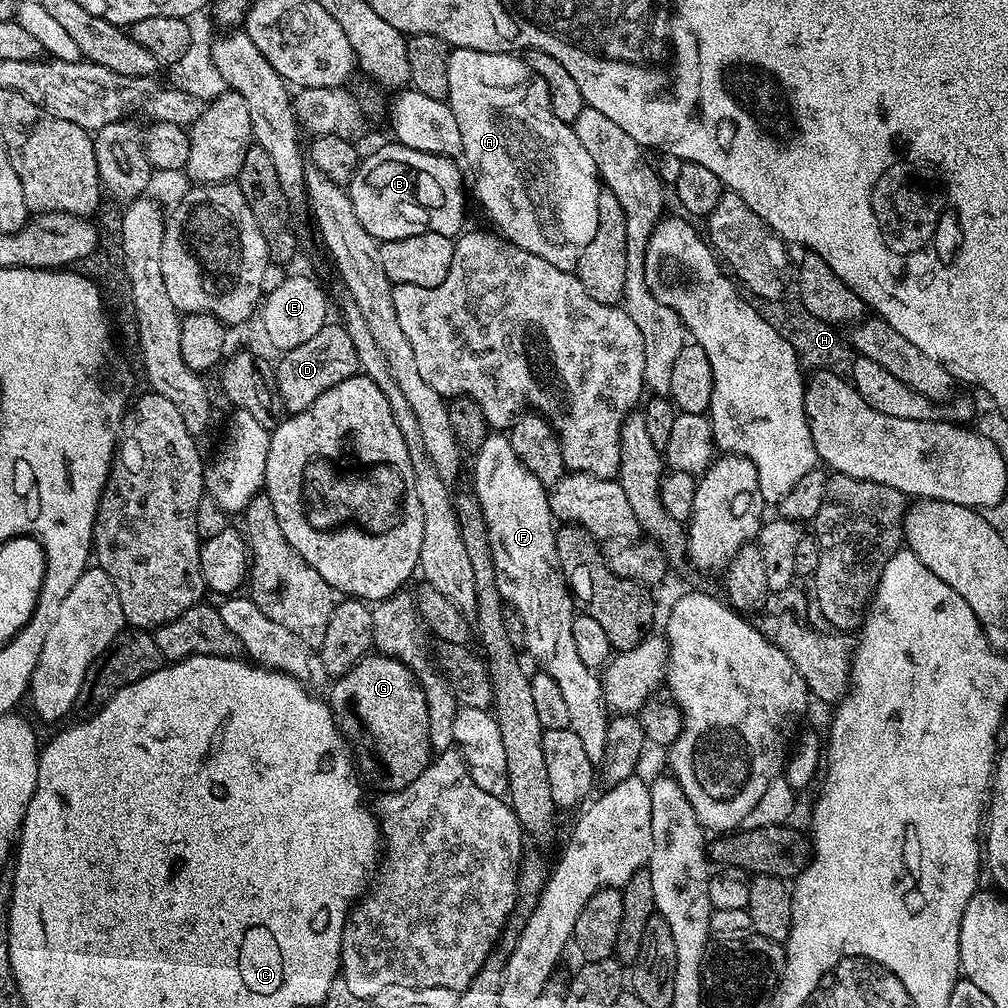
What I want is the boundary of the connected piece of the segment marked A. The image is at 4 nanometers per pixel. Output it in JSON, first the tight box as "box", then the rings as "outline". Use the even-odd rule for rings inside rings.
{"box":[447,48,602,272],"outline":[[[452,48],[448,53],[448,73],[450,74],[450,90],[447,102],[452,107],[454,122],[458,122],[458,130],[462,134],[462,156],[468,159],[472,167],[472,176],[476,179],[476,196],[482,207],[488,211],[488,216],[497,224],[499,235],[503,239],[517,244],[530,254],[538,254],[538,258],[546,258],[550,266],[558,266],[558,270],[571,272],[578,266],[582,258],[582,250],[590,246],[590,238],[594,238],[594,230],[598,230],[598,194],[602,191],[600,173],[596,170],[594,158],[590,158],[590,150],[578,142],[578,134],[572,125],[562,122],[552,109],[552,99],[548,93],[546,82],[534,74],[527,59],[510,52],[483,52],[473,48]]]}

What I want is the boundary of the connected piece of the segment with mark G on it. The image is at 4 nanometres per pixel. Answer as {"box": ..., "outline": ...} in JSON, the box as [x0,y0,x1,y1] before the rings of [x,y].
{"box":[326,654,434,793],"outline":[[[369,654],[363,656],[344,676],[335,677],[331,688],[332,693],[326,696],[327,703],[332,709],[332,715],[336,717],[336,725],[340,728],[341,734],[350,741],[351,747],[354,749],[354,760],[358,765],[359,771],[363,775],[365,772],[378,787],[388,788],[384,790],[387,790],[389,793],[397,792],[406,786],[410,786],[410,782],[414,782],[414,778],[418,778],[418,774],[422,774],[422,770],[426,770],[426,766],[434,756],[434,749],[430,742],[430,710],[426,710],[426,694],[422,694],[422,686],[418,682],[418,678],[414,678],[412,671],[402,662],[398,662],[394,658],[379,654]]]}

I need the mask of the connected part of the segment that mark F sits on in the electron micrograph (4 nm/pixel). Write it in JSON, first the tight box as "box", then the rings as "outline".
{"box":[472,434,610,766],"outline":[[[490,434],[482,442],[479,449],[474,452],[476,465],[472,472],[476,475],[476,488],[474,494],[482,506],[482,514],[488,531],[490,550],[494,558],[494,570],[496,571],[496,585],[500,595],[509,605],[516,607],[515,615],[525,623],[526,652],[529,652],[537,660],[539,667],[562,689],[562,695],[566,701],[566,707],[570,714],[568,727],[582,738],[582,747],[590,758],[592,765],[596,766],[604,759],[606,750],[606,730],[610,713],[604,703],[604,685],[601,677],[593,669],[578,658],[578,650],[574,647],[574,630],[572,629],[572,617],[574,615],[574,597],[568,590],[568,581],[564,579],[564,572],[560,569],[558,554],[556,553],[556,528],[552,507],[548,501],[549,489],[514,454],[514,446],[510,446],[507,435]]]}

